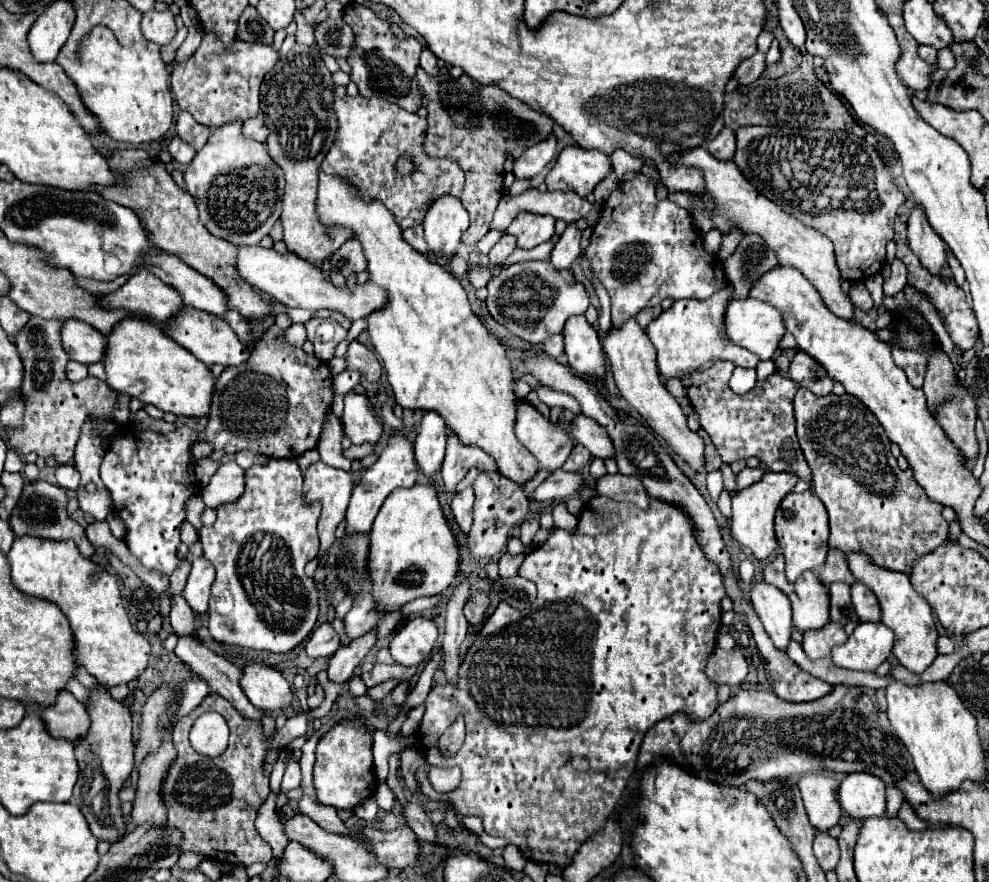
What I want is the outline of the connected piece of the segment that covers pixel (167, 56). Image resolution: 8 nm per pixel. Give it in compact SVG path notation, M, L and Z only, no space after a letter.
M182 27L182 29L178 29L178 33L176 33L176 37L168 43L168 45L164 45L164 47L160 47L160 53L162 53L162 59L166 61L166 63L172 63L174 61L174 53L178 51L178 47L184 43L184 39L186 39L186 35L188 35L188 29L186 27Z

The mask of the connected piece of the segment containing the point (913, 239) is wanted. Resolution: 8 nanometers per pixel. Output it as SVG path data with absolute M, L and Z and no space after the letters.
M914 205L908 219L908 243L910 249L920 257L922 265L930 273L940 273L946 263L946 243L930 227L926 213L920 205Z

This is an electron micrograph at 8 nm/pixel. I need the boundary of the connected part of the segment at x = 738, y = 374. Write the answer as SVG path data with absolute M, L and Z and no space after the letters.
M736 367L730 379L730 389L734 393L746 393L754 387L756 381L756 369L744 369L744 367Z

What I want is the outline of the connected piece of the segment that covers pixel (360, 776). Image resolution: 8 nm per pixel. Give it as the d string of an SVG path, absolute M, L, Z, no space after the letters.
M360 717L344 719L332 725L332 729L322 735L316 747L316 763L314 763L314 789L322 805L354 811L356 805L374 795L378 779L374 775L372 743L374 735Z

